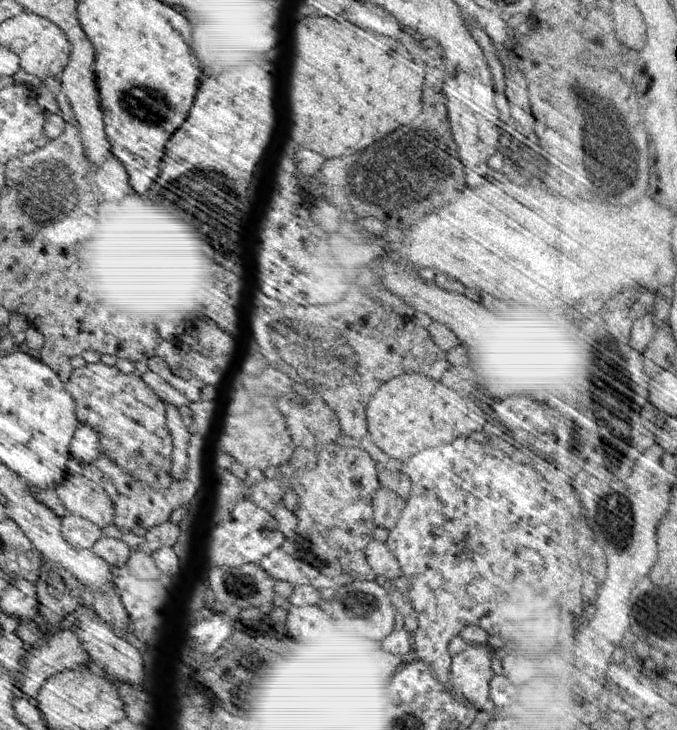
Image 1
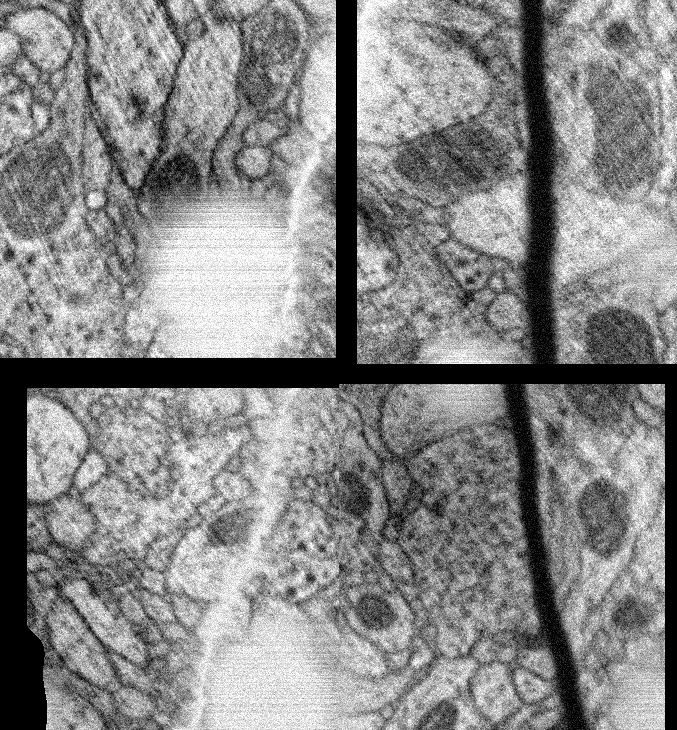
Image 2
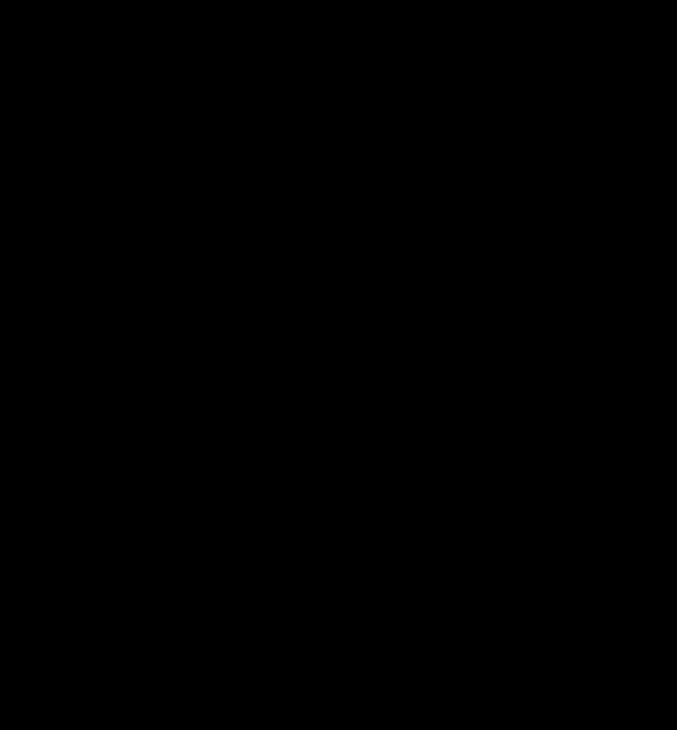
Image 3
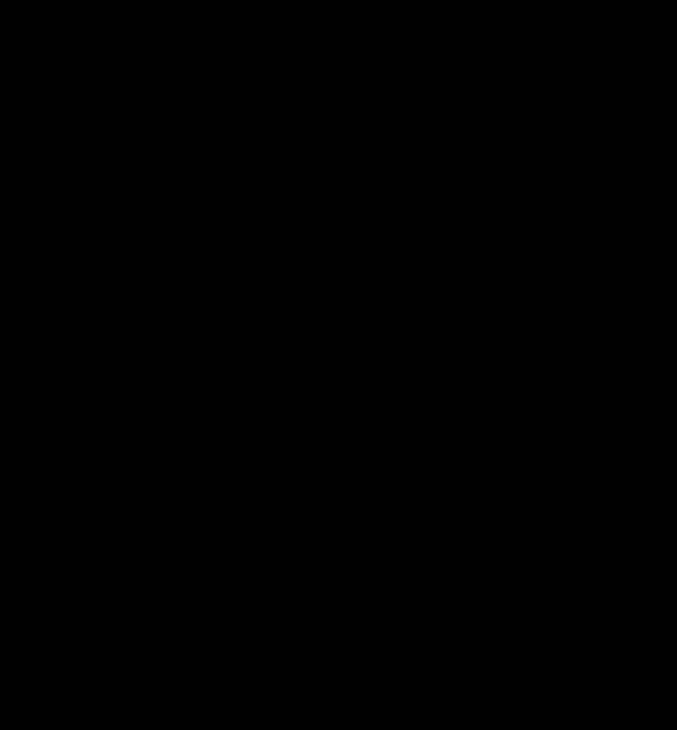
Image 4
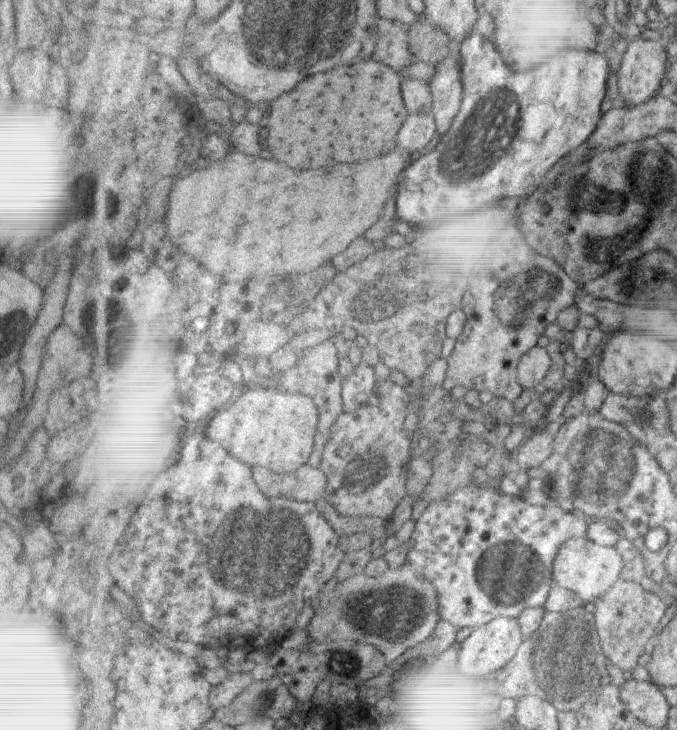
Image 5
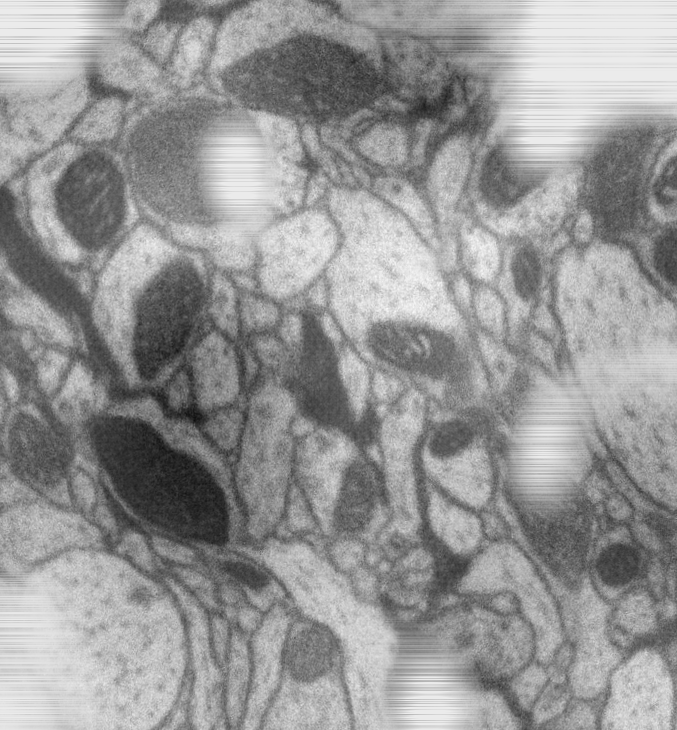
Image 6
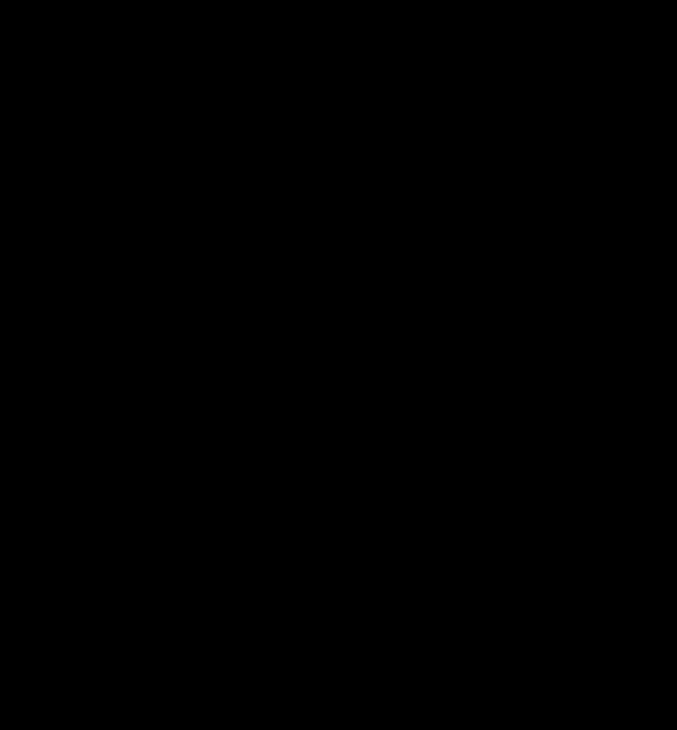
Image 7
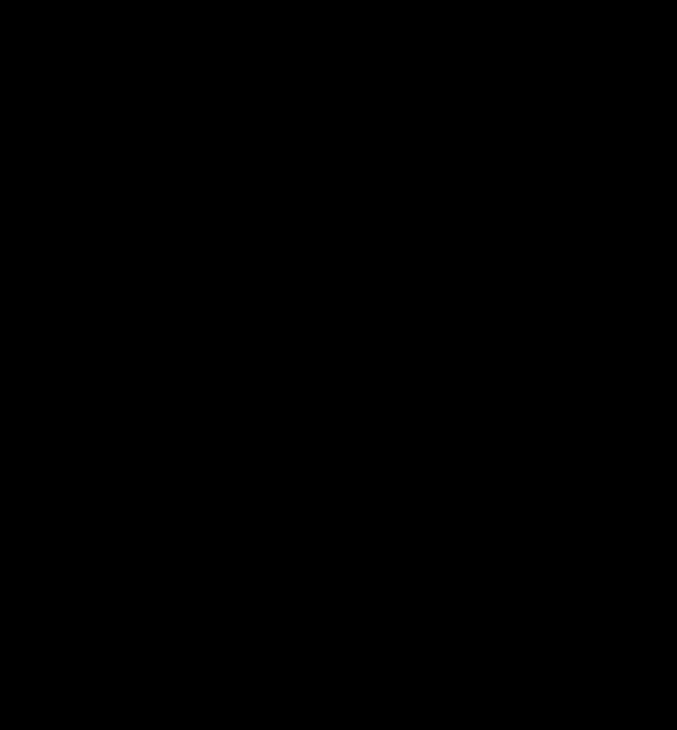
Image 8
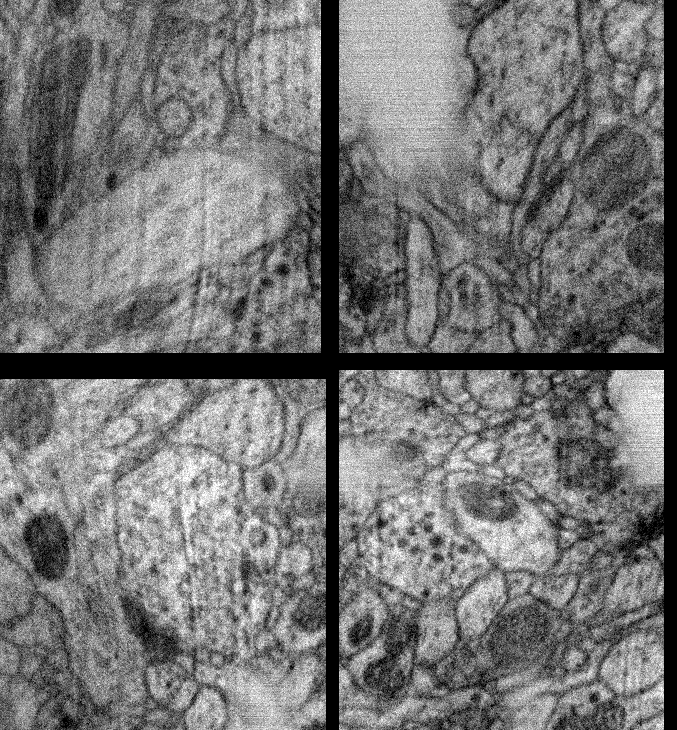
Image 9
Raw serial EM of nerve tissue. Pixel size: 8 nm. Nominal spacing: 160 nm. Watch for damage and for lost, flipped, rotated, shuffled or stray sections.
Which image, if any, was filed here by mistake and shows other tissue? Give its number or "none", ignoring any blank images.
6

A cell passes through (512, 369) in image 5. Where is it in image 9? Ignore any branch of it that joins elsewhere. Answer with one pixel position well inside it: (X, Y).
(468, 307)

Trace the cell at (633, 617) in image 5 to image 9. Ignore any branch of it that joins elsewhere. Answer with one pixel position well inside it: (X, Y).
(586, 603)

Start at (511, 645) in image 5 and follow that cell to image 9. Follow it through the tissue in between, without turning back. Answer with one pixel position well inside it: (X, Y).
(475, 610)

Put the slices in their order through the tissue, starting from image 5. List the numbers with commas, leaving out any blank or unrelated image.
5, 9, 2, 1

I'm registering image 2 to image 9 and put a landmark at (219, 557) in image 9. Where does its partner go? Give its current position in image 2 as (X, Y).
(455, 547)

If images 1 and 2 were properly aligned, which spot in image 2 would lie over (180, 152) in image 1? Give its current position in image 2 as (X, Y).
(159, 142)

